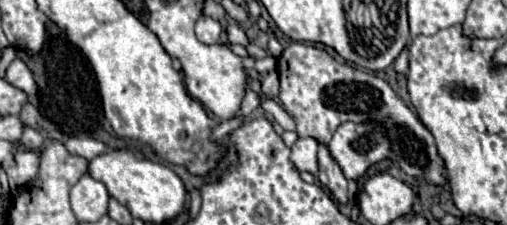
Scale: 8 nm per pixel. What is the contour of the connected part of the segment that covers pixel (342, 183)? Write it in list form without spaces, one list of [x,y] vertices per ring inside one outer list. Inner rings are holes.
[[[320,144],[320,158],[318,158],[318,174],[316,174],[316,178],[334,196],[334,200],[340,206],[346,206],[350,202],[348,194],[346,194],[348,180],[344,178],[340,166],[336,166],[336,162],[332,162],[332,156],[328,154],[328,148],[324,144]]]

